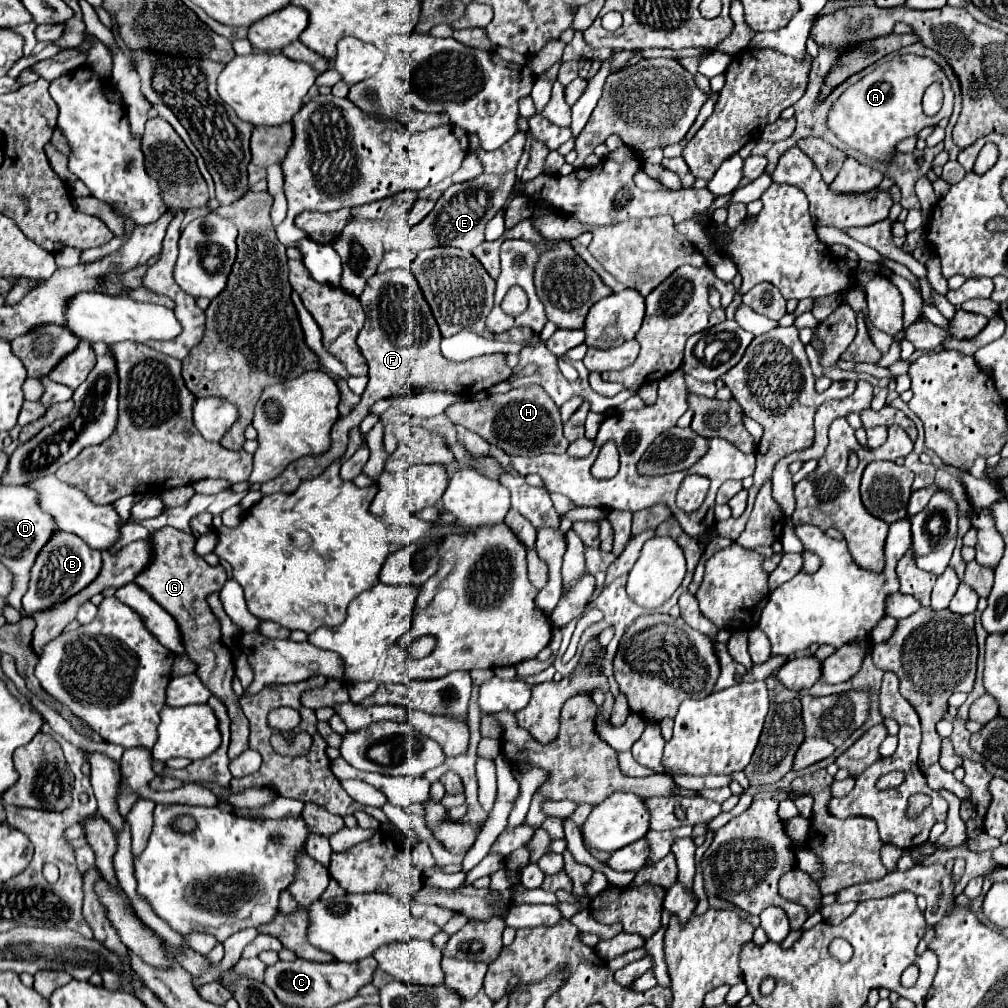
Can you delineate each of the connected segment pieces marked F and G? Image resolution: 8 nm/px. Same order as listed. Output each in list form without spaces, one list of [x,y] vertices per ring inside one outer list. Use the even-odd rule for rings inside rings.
[[[387,270],[381,272],[381,286],[379,294],[375,296],[375,304],[365,308],[367,320],[365,328],[359,332],[357,346],[361,348],[361,354],[365,354],[367,366],[369,366],[369,384],[361,396],[359,406],[345,418],[339,418],[331,428],[331,448],[323,454],[303,456],[295,462],[291,462],[277,478],[261,484],[261,494],[275,494],[285,492],[291,494],[299,488],[301,482],[317,478],[325,472],[325,468],[341,458],[341,454],[347,448],[347,434],[351,428],[359,426],[361,420],[367,416],[369,408],[383,398],[395,398],[395,396],[415,396],[423,390],[439,390],[439,392],[451,392],[459,396],[471,396],[481,390],[489,390],[491,386],[507,380],[511,368],[505,364],[503,354],[485,354],[471,358],[467,362],[451,362],[443,358],[439,350],[441,332],[437,328],[437,322],[431,314],[429,304],[425,302],[415,278],[411,274],[403,274],[401,270]]]
[[[167,526],[153,532],[149,540],[151,540],[151,546],[155,548],[155,560],[151,560],[151,564],[143,572],[139,572],[139,576],[135,576],[133,582],[141,586],[145,592],[149,592],[149,596],[175,618],[183,638],[183,648],[187,656],[199,666],[197,676],[211,690],[211,694],[217,696],[227,706],[227,712],[231,718],[231,744],[227,754],[229,754],[229,760],[233,760],[243,750],[249,748],[249,724],[239,708],[239,698],[231,688],[231,680],[235,676],[233,658],[227,652],[227,648],[221,644],[219,620],[215,618],[215,614],[205,602],[207,594],[221,590],[221,586],[227,580],[227,574],[223,566],[211,568],[203,558],[199,558],[193,552],[195,538],[189,532]]]

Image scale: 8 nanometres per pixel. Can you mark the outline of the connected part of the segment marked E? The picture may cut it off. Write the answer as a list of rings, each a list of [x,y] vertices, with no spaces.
[[[481,174],[463,184],[451,184],[445,194],[435,202],[435,208],[407,234],[407,248],[411,252],[421,252],[435,246],[453,246],[473,252],[485,240],[487,222],[505,206],[505,200],[515,184],[515,174]]]

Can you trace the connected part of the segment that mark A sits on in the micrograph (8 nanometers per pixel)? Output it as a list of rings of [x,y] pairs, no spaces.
[[[915,54],[897,56],[889,62],[879,64],[871,74],[863,76],[859,82],[849,86],[831,106],[827,114],[829,130],[845,142],[849,148],[859,150],[869,160],[877,164],[891,164],[897,154],[897,144],[909,136],[917,136],[925,126],[935,126],[941,118],[925,116],[921,108],[921,98],[931,82],[941,82],[945,90],[945,100],[941,108],[941,118],[953,112],[953,92],[943,70],[931,60]]]

